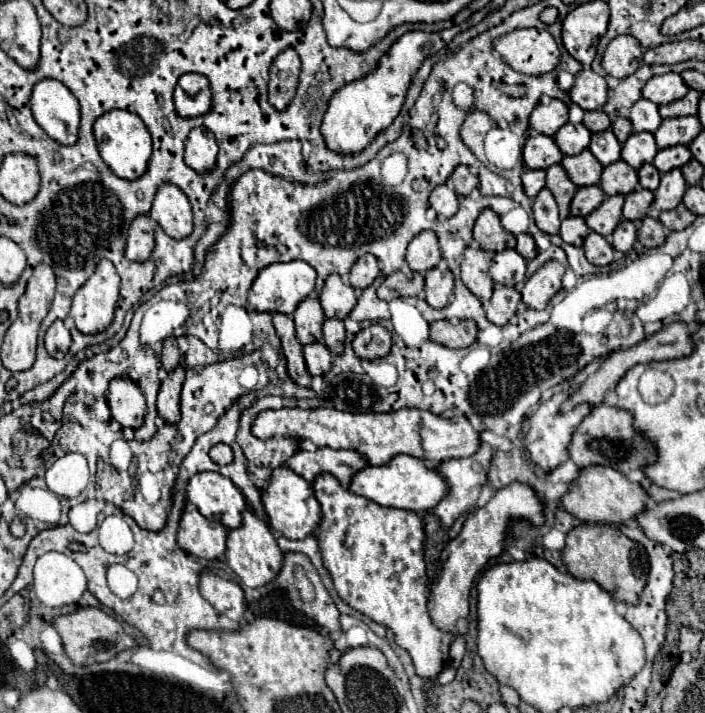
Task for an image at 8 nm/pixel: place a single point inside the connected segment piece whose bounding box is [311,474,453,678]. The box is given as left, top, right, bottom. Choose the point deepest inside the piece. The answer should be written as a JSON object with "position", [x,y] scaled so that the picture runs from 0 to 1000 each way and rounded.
{"position":[532,777]}

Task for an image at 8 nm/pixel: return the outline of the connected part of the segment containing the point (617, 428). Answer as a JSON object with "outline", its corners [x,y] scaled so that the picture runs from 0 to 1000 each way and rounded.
{"outline":[[[861,567],[844,569],[813,606],[807,623],[807,642],[821,654],[867,654],[878,662],[892,662],[929,648],[929,628],[921,617],[898,603],[898,586],[889,575],[878,575]]]}

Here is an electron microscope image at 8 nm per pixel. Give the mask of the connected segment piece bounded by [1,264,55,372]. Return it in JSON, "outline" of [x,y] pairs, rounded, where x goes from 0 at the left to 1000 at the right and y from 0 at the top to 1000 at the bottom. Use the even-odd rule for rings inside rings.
{"outline":[[[55,370],[47,379],[47,387],[38,396],[38,407],[33,410],[33,415],[24,424],[24,449],[13,457],[10,468],[7,468],[7,480],[1,488],[1,505],[4,513],[16,522],[33,522],[41,519],[50,508],[50,485],[52,485],[52,466],[55,466],[55,454],[58,449],[67,443],[67,435],[75,424],[78,415],[78,384],[67,370]]]}

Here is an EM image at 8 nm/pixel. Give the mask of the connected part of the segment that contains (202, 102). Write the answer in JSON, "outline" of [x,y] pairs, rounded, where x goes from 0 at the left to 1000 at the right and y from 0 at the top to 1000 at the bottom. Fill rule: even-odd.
{"outline":[[[268,101],[265,107],[257,107],[248,121],[248,151],[257,163],[285,163],[288,157],[296,157],[299,151],[299,118],[294,118],[294,107],[282,107],[277,101]]]}

